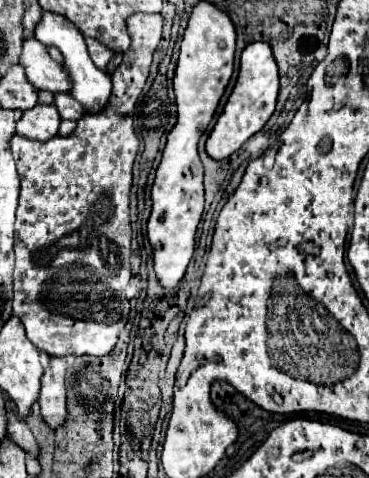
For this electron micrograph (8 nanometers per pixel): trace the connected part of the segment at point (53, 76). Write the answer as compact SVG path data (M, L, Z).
M34 36L24 40L20 66L24 68L28 82L38 90L50 90L50 92L70 90L70 84L66 82L66 70L62 70L62 66L48 56L46 46L42 46Z

